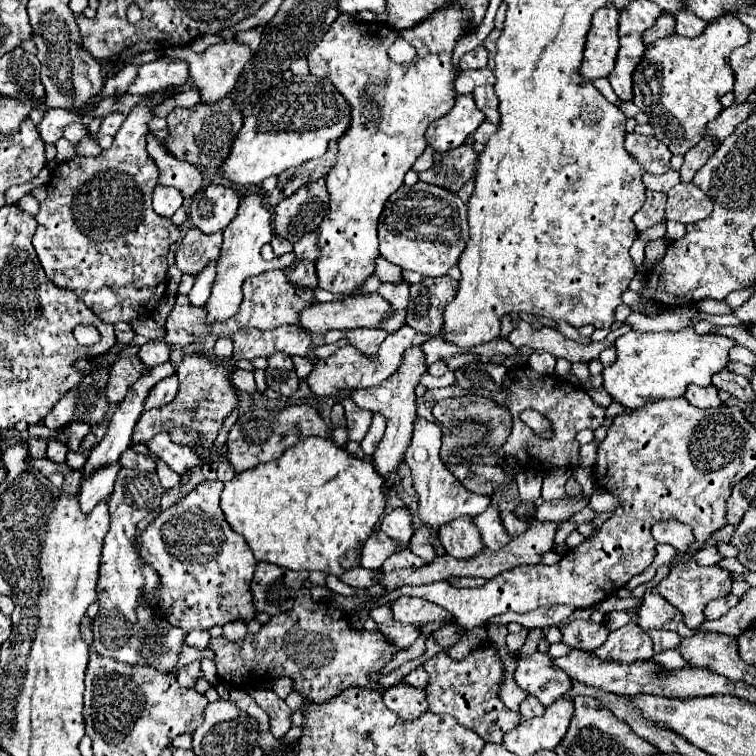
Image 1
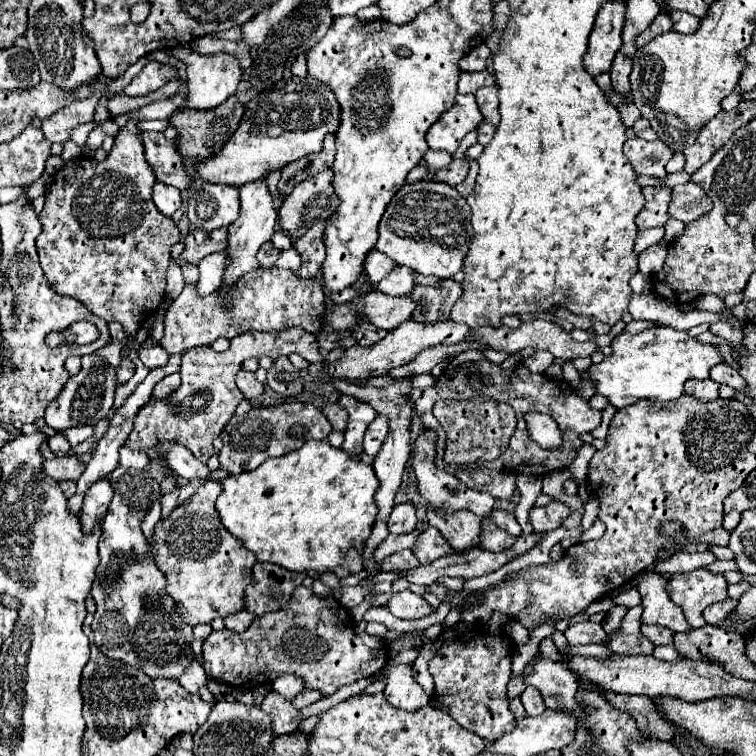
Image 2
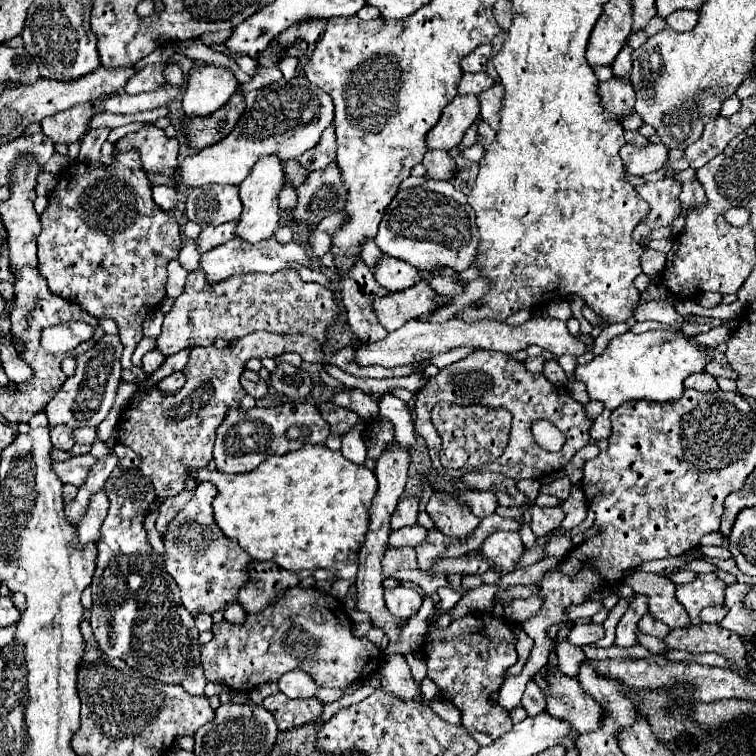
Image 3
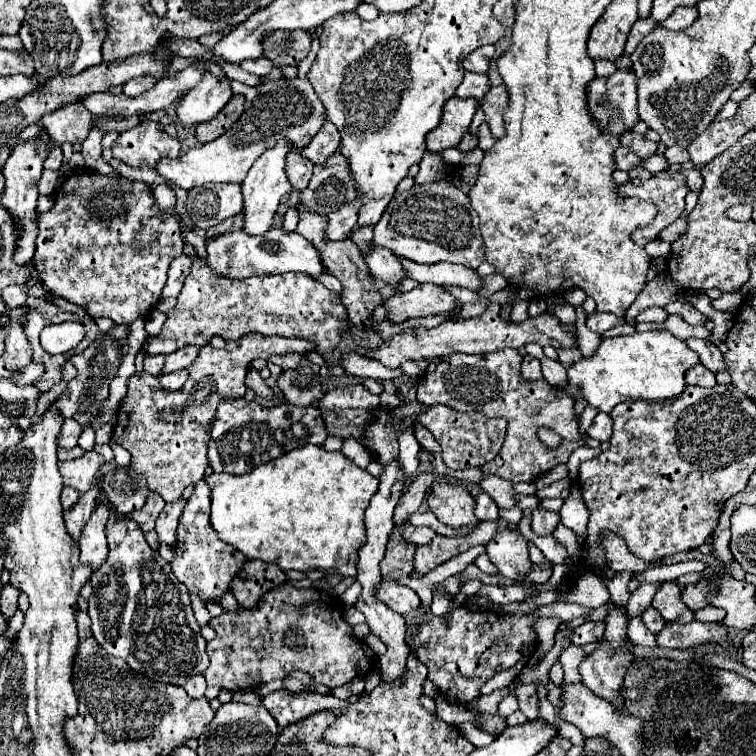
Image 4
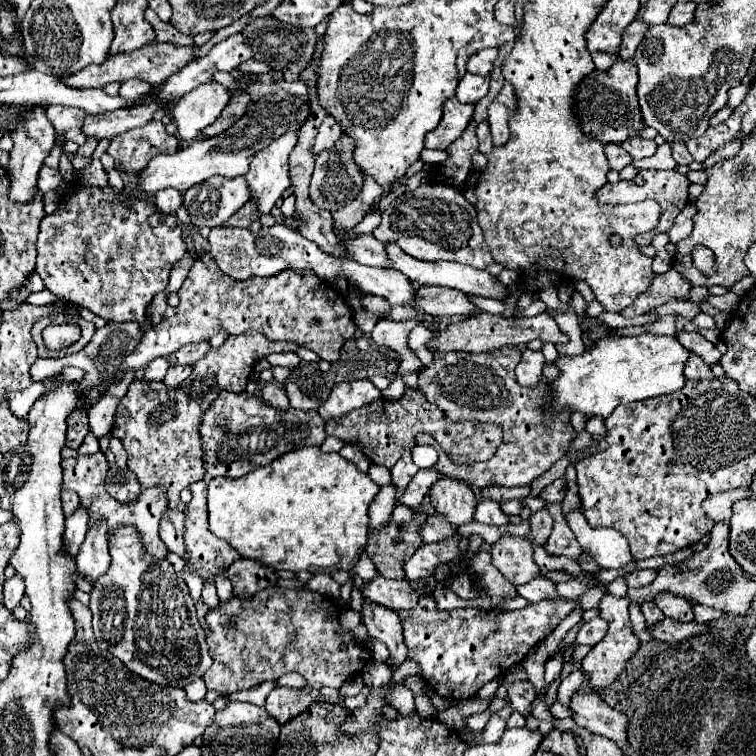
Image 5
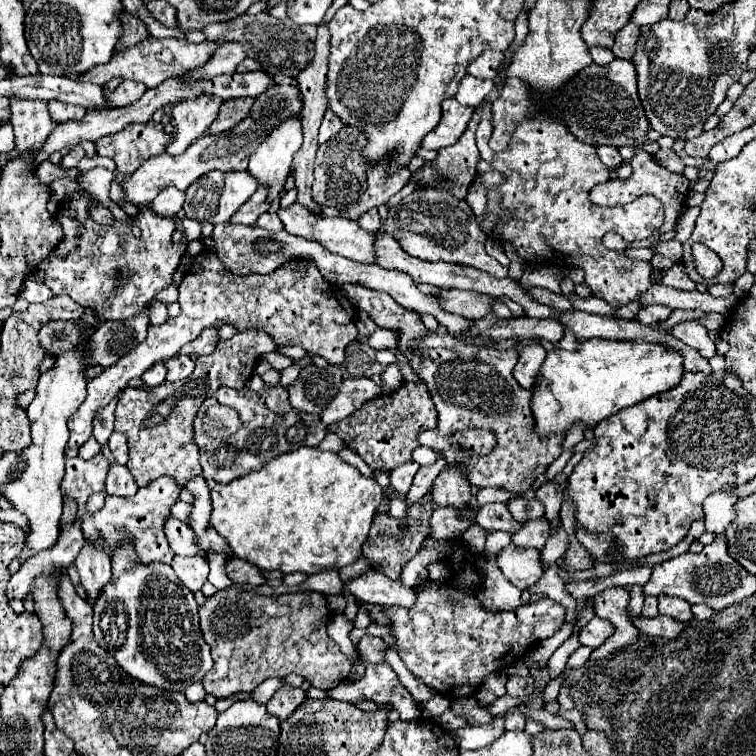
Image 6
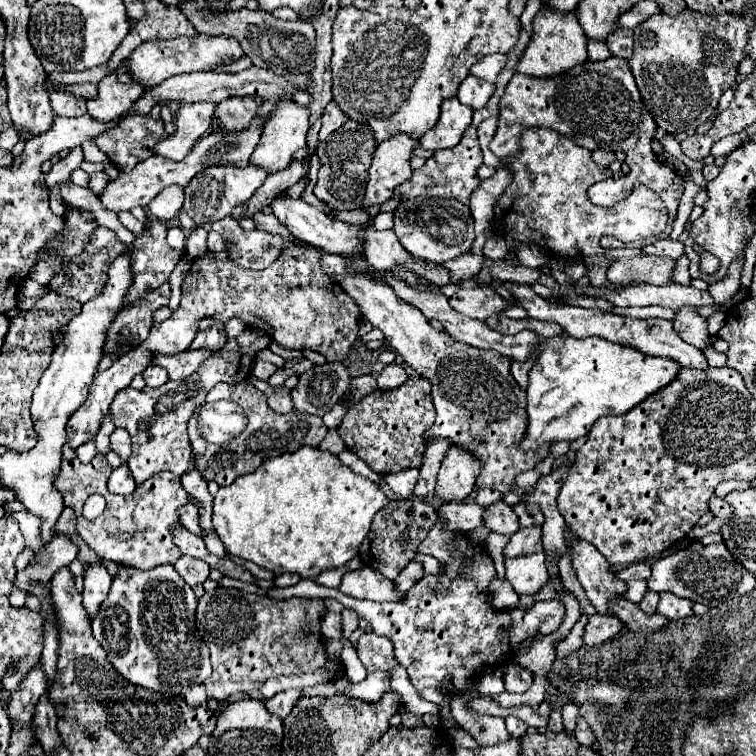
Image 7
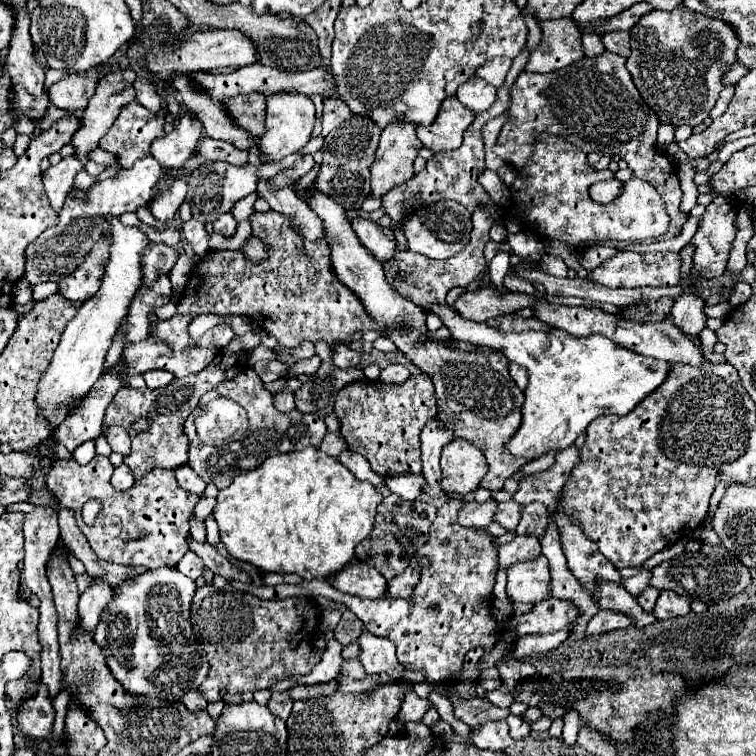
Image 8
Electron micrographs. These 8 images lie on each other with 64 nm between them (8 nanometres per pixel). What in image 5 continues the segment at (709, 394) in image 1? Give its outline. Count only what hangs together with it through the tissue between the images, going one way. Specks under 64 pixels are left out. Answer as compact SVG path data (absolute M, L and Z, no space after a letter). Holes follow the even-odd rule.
M690 352L690 358L688 358L688 362L686 362L684 376L690 378L690 380L702 380L702 378L712 380L712 378L714 378L710 366L708 366L698 354L692 354L692 352Z

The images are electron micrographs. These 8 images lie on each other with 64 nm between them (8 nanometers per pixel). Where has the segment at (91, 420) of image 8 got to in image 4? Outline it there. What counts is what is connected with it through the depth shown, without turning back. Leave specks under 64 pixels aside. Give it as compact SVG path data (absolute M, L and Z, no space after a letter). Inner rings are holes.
M196 258L192 262L192 270L182 286L182 292L178 296L178 304L174 310L168 312L168 320L162 326L162 332L158 336L148 336L144 340L144 354L156 356L156 354L172 354L188 344L206 346L212 336L222 336L224 340L236 340L250 332L260 332L264 336L286 336L286 338L302 338L316 346L316 352L324 358L332 356L334 348L342 340L342 332L350 330L348 312L336 292L330 292L324 284L320 284L316 278L302 274L302 272L286 272L278 276L252 276L246 280L230 280L220 274L216 274L206 258ZM66 418L64 420L64 430L60 434L60 446L62 448L74 448L74 446L78 446L78 438L80 438L80 434L82 434L84 428L86 426L82 426L80 422L76 422L74 418Z

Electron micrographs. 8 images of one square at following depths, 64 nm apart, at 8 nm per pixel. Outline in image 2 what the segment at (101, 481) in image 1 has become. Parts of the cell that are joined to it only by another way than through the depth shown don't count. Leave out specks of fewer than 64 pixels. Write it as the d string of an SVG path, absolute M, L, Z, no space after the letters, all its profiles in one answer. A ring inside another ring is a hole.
M108 478L104 482L96 482L96 486L88 488L88 494L84 498L84 510L80 514L84 534L90 534L102 522L102 518L108 512L110 500L112 500L112 488L110 488Z

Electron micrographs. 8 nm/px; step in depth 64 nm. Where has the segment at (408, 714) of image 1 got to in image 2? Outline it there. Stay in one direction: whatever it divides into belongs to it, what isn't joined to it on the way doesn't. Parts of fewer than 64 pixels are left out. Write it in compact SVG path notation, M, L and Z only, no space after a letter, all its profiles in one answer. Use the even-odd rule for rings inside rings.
M386 664L384 670L384 696L398 708L404 710L418 710L420 706L430 704L430 698L412 678L412 666L408 664Z

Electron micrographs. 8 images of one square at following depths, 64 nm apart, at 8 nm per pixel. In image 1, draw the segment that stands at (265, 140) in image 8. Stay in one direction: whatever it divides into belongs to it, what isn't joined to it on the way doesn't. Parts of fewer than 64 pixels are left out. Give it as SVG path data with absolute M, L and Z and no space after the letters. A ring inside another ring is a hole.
M248 190L242 196L240 208L238 208L238 216L234 218L232 224L228 224L224 228L224 242L222 242L222 252L218 258L218 274L216 274L216 282L212 288L212 296L206 302L208 308L208 322L214 320L224 320L230 318L232 314L236 314L240 302L242 302L242 282L244 278L268 272L268 270L276 270L276 268L286 268L294 264L294 252L290 254L282 254L278 258L274 258L272 262L264 262L260 256L260 248L272 240L274 232L272 232L272 220L274 214L270 212L270 208L264 202L264 196L260 194L260 190Z

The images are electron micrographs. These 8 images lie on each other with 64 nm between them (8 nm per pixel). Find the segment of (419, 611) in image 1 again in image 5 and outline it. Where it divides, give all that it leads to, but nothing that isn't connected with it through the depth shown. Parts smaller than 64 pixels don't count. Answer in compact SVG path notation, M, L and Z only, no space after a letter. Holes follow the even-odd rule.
M380 574L362 584L358 590L364 600L382 604L390 610L410 610L420 598L420 594L406 580L388 580Z

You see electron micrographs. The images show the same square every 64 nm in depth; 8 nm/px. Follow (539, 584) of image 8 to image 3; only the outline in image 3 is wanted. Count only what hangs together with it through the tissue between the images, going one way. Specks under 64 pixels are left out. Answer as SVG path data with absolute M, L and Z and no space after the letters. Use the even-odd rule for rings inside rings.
M494 532L482 544L482 554L504 574L518 570L524 554L524 544L518 532Z

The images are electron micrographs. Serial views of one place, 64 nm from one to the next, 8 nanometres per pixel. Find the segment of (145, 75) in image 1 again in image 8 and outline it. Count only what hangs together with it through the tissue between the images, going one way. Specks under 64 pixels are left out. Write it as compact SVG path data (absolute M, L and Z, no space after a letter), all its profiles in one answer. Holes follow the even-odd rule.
M114 72L114 74L106 74L102 80L100 80L100 86L96 88L96 94L90 98L88 102L88 108L82 112L80 116L80 128L76 130L76 134L72 136L72 148L74 148L74 156L82 162L82 164L88 164L90 162L90 152L94 148L98 148L98 142L100 138L110 130L110 126L114 124L114 120L118 118L120 114L120 108L128 102L132 102L136 96L134 92L134 86L132 84L126 84L122 80L122 72Z

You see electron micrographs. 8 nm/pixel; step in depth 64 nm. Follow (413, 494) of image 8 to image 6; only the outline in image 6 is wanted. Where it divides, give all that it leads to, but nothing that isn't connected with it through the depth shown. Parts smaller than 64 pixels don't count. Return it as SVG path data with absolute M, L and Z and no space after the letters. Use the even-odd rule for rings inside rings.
M410 462L410 464L404 464L404 466L396 468L396 470L392 470L392 472L390 472L390 488L392 488L396 494L406 496L408 490L410 490L410 486L412 486L412 480L414 480L418 468L420 468L420 466L418 466L416 462Z

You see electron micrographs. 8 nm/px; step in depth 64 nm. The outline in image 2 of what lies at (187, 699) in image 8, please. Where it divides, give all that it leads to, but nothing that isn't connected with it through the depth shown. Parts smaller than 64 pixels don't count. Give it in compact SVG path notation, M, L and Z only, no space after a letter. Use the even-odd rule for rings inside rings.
M192 662L188 668L186 668L186 672L184 672L184 676L178 680L180 682L180 686L182 688L186 688L190 694L198 694L198 690L206 684L206 674L204 674L204 668L202 668L202 664L200 662Z

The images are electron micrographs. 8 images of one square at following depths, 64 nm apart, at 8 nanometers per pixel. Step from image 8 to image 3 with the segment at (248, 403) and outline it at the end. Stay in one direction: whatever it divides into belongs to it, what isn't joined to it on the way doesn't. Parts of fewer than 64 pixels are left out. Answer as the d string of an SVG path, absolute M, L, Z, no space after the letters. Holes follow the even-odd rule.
M286 402L276 408L230 408L226 418L216 430L214 462L216 470L228 474L252 472L270 456L282 456L292 450L300 450L304 444L324 444L330 436L328 424L320 416L320 410L310 402Z

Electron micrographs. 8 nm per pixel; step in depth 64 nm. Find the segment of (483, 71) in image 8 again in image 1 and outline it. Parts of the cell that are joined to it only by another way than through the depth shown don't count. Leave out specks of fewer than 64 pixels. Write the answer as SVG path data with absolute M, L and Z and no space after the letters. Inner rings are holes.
M478 46L460 58L460 70L478 70L484 68L486 62L488 62L488 50L484 46Z

